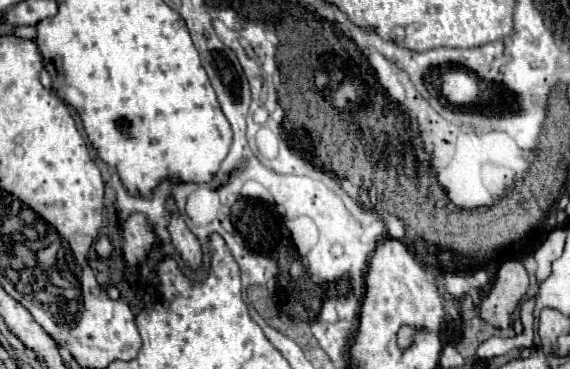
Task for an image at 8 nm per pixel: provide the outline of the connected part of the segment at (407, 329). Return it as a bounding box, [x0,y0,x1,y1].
[398,326,420,348]

